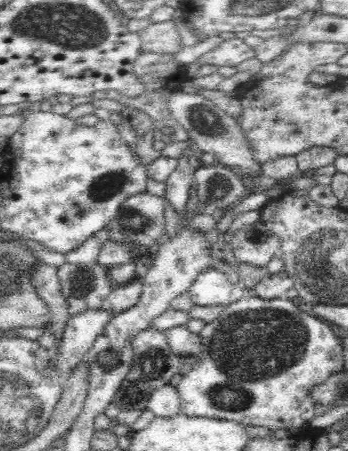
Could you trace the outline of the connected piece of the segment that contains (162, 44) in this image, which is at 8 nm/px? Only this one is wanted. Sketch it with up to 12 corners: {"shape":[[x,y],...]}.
{"shape":[[172,21],[140,31],[144,52],[177,54],[183,44]]}

